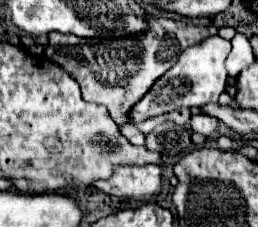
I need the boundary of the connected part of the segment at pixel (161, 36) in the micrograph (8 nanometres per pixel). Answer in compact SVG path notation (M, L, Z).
M176 21L176 27L172 27L174 23L166 23L164 29L156 29L154 33L144 35L144 61L136 61L136 57L132 57L124 47L122 41L108 41L106 45L82 45L78 47L78 37L76 35L62 35L62 33L50 33L48 35L48 47L46 47L46 57L50 61L54 61L56 65L60 65L70 77L74 77L82 89L82 99L86 99L88 103L96 103L96 105L104 105L110 113L110 117L122 125L130 121L130 107L134 107L134 103L138 99L142 99L142 95L146 95L146 91L152 87L152 83L162 77L180 57L180 53L196 43L200 43L200 39L208 39L208 35L216 33L218 29L214 25L190 25L190 23L182 23Z

